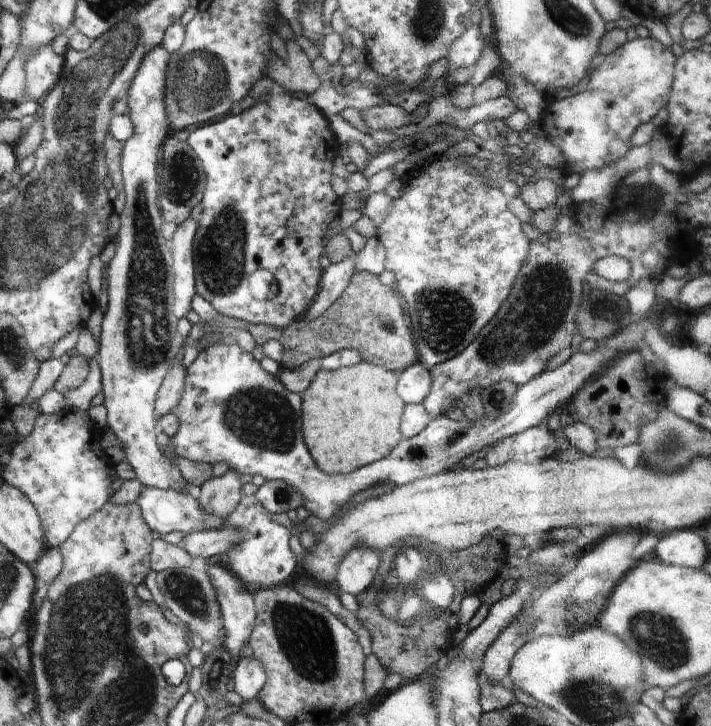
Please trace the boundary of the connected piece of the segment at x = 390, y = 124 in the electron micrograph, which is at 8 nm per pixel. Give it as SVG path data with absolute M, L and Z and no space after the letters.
M384 104L384 106L374 106L374 108L362 109L360 116L364 124L372 130L391 131L400 126L406 126L410 123L419 124L428 113L428 104L420 104L414 112L408 114L400 106Z

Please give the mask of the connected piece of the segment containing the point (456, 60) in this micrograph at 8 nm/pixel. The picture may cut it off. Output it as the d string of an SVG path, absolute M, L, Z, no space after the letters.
M471 24L450 47L450 52L447 54L449 71L457 72L476 64L484 46L485 38L480 32L479 25Z

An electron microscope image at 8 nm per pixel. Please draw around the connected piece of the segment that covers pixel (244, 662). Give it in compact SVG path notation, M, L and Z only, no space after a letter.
M241 657L232 672L231 688L242 700L254 700L266 684L266 672L256 658Z

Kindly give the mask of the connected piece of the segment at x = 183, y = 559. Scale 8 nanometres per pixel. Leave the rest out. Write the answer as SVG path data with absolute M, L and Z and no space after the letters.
M153 539L150 544L151 570L160 572L166 568L192 568L194 558L181 546L168 544L160 539Z

